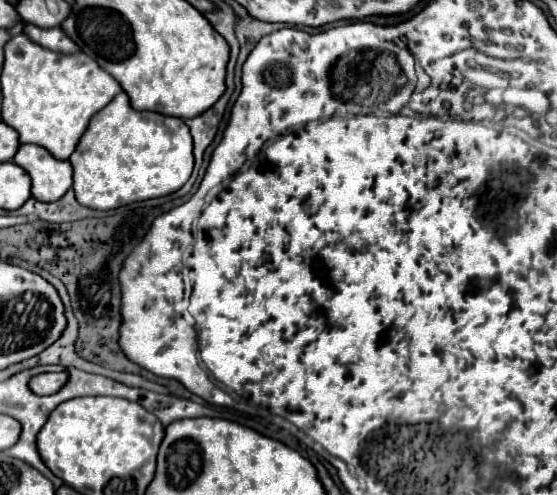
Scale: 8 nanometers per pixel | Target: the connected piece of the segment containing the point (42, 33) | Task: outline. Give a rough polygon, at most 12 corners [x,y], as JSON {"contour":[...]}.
{"contour":[[24,26],[24,34],[54,52],[78,52],[60,28]]}

